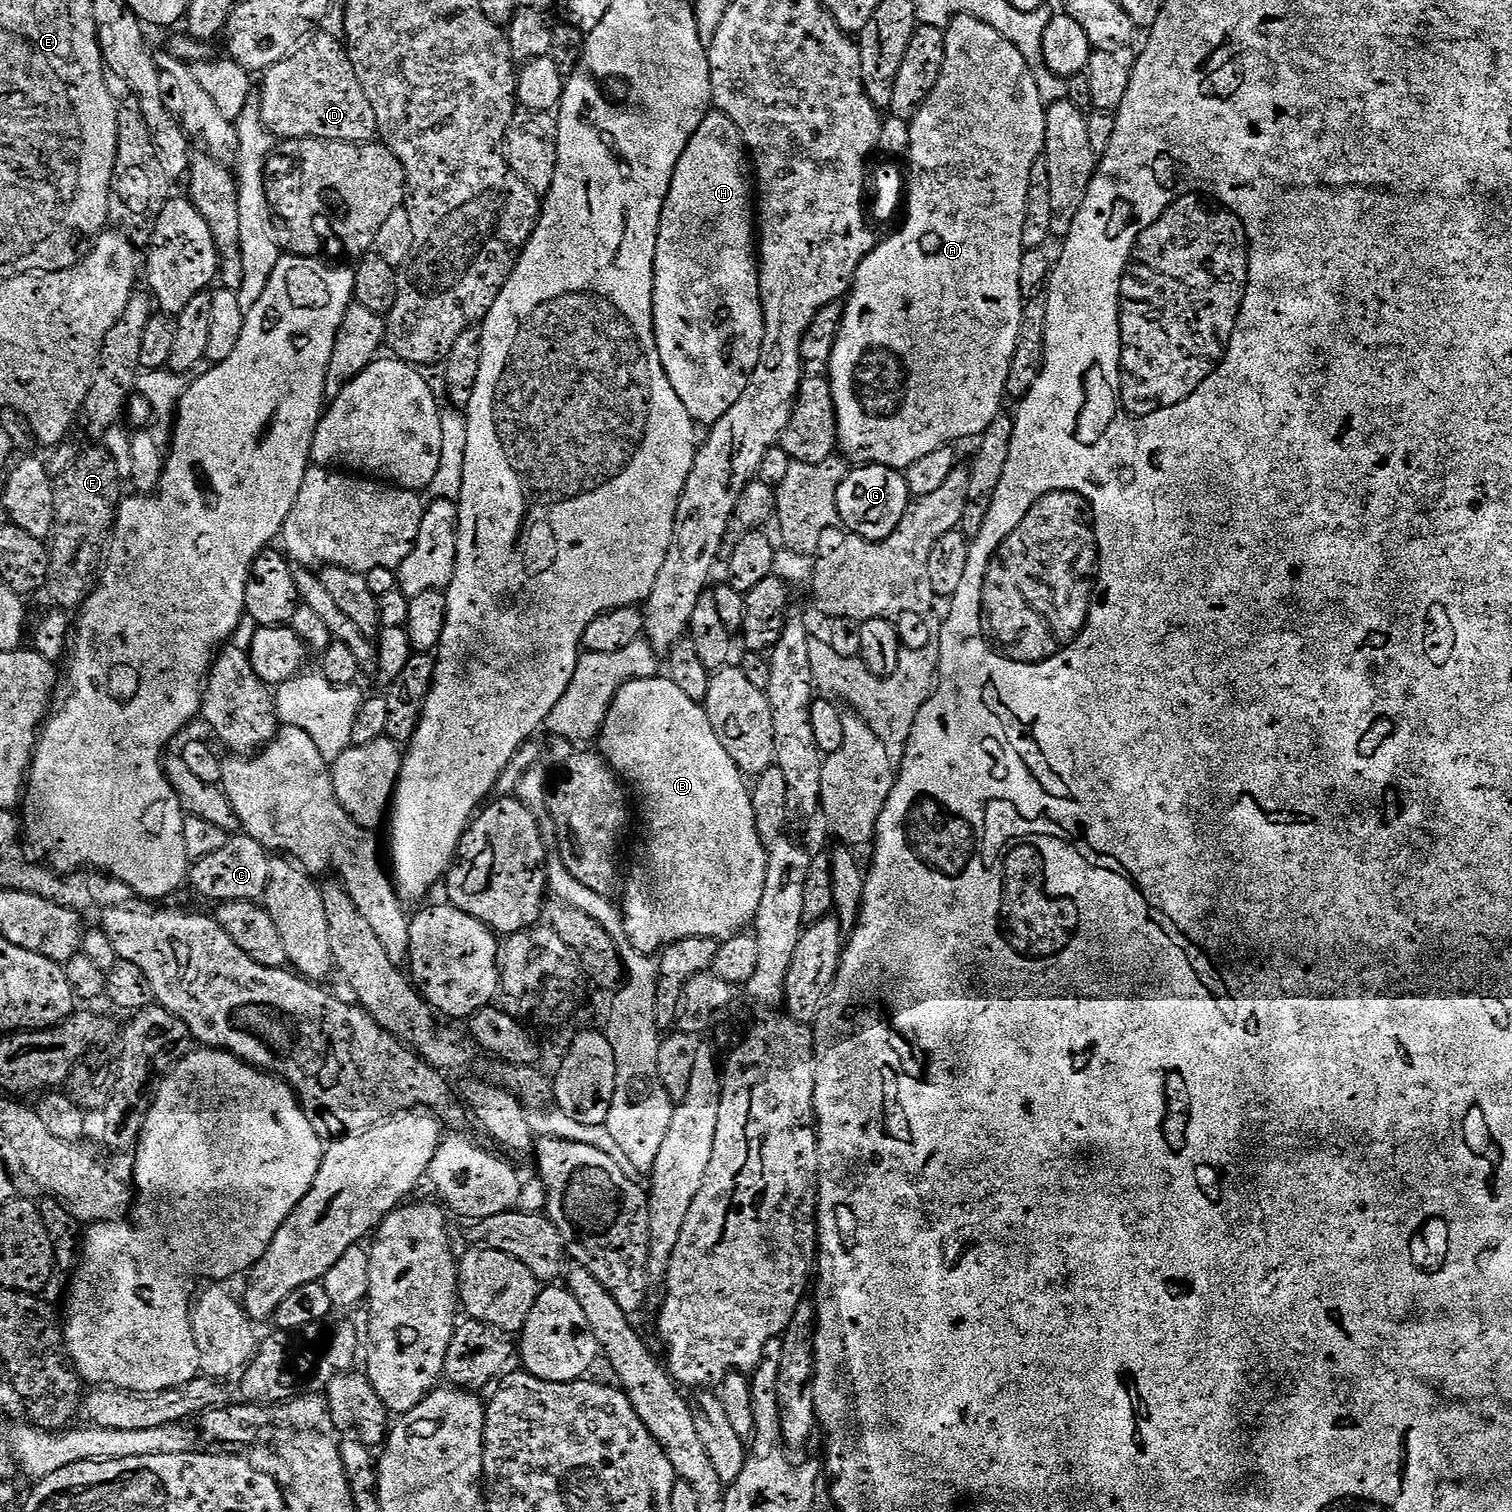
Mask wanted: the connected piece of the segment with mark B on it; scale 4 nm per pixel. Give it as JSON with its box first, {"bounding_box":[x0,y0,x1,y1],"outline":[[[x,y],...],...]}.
{"bounding_box":[599,674,768,954],"outline":[[[657,674],[652,677],[644,677],[641,680],[630,680],[618,689],[612,704],[605,714],[604,725],[599,732],[599,751],[608,761],[617,777],[629,780],[640,791],[640,812],[644,815],[644,828],[648,833],[644,836],[644,860],[648,868],[636,868],[632,877],[628,880],[628,889],[624,892],[624,921],[622,927],[630,938],[635,950],[644,953],[656,954],[665,946],[675,943],[677,940],[690,939],[693,936],[710,936],[715,938],[731,938],[741,930],[753,923],[756,911],[762,902],[762,890],[766,886],[766,870],[768,869],[768,854],[764,843],[758,838],[758,830],[754,826],[754,806],[752,794],[746,781],[746,776],[735,764],[726,748],[719,741],[710,724],[710,718],[705,712],[705,705],[699,700],[690,698],[682,686],[678,686],[675,679],[667,675]]]}

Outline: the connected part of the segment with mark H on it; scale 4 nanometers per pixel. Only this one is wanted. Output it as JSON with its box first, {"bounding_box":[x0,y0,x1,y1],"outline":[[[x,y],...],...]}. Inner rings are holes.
{"bounding_box":[653,111,764,426],"outline":[[[709,111],[698,126],[697,132],[689,140],[682,158],[672,175],[672,185],[665,199],[664,212],[661,215],[662,231],[657,242],[656,252],[656,294],[653,298],[656,318],[656,341],[662,354],[662,362],[674,390],[682,398],[686,410],[693,420],[701,425],[711,426],[720,419],[742,398],[748,389],[754,370],[760,365],[760,355],[764,349],[764,302],[760,298],[760,270],[758,267],[758,240],[754,235],[754,188],[748,185],[750,180],[750,160],[746,155],[744,137],[740,135],[736,123],[725,112]]]}

